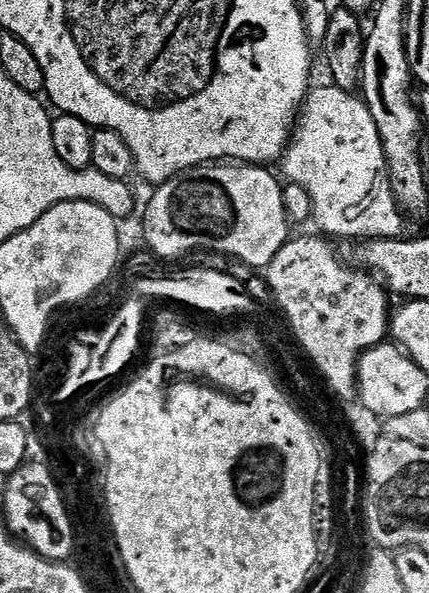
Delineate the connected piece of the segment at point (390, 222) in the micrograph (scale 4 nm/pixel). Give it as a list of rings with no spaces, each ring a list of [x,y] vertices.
[[[333,83],[309,90],[306,104],[300,110],[300,128],[286,146],[286,152],[280,158],[281,165],[281,176],[289,184],[299,185],[304,187],[304,191],[308,191],[314,212],[313,224],[318,224],[323,229],[319,229],[323,234],[331,238],[358,237],[357,239],[398,239],[403,236],[403,210],[390,186],[390,172],[386,169],[386,156],[380,131],[376,131],[376,119],[372,119],[372,111],[368,111],[361,96],[355,95],[351,90],[339,89]]]

